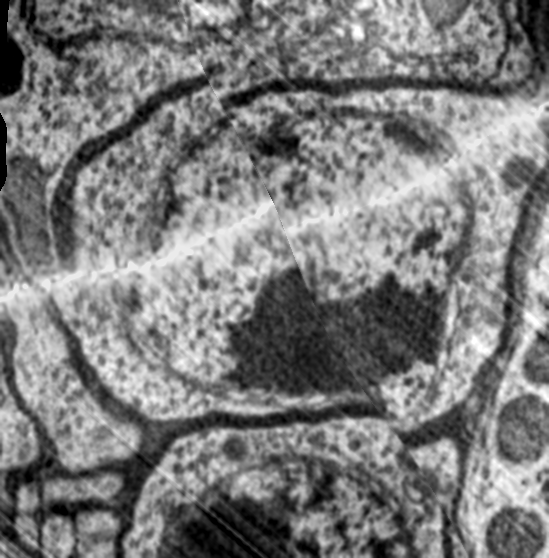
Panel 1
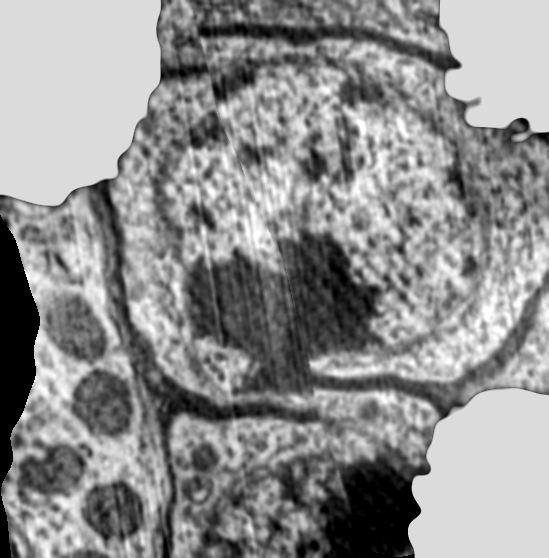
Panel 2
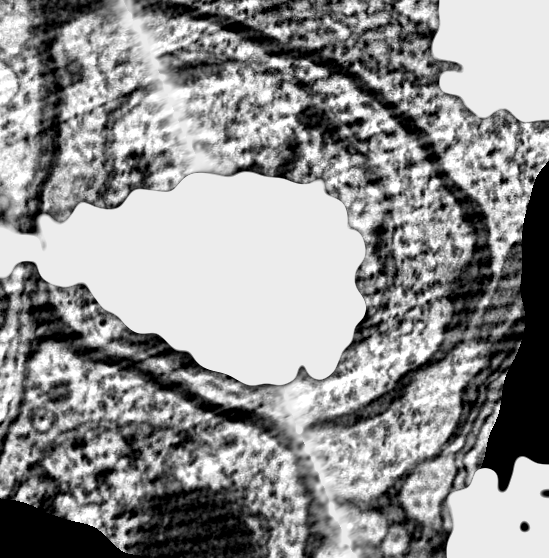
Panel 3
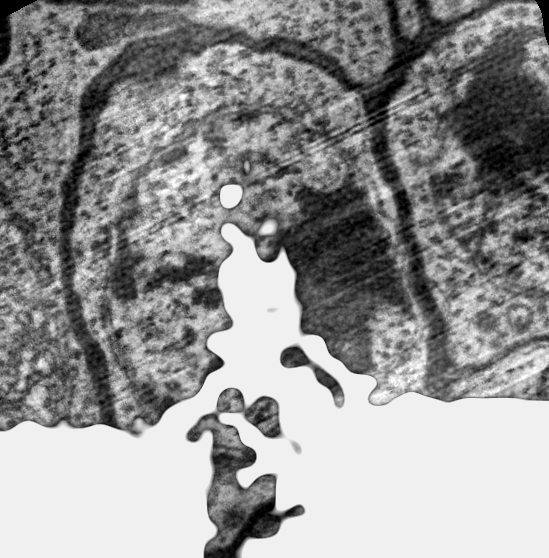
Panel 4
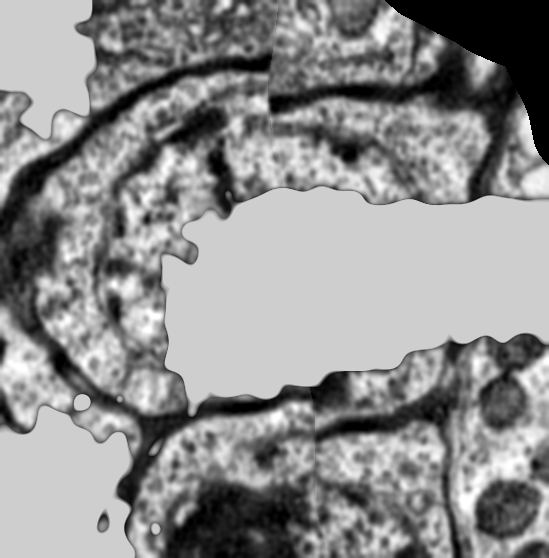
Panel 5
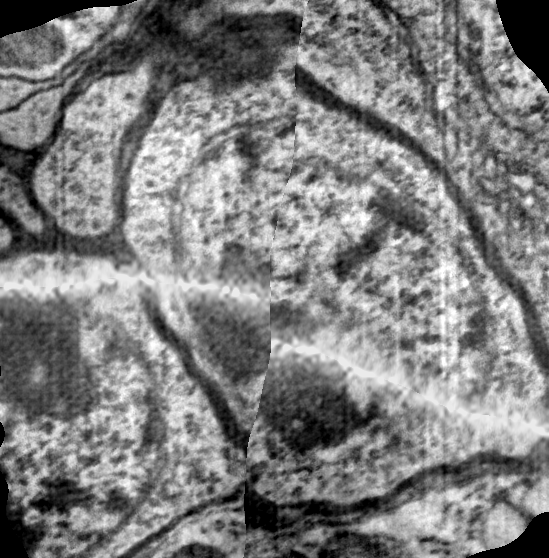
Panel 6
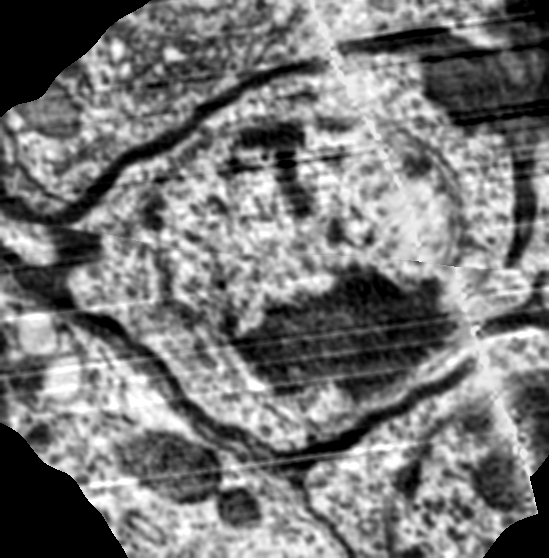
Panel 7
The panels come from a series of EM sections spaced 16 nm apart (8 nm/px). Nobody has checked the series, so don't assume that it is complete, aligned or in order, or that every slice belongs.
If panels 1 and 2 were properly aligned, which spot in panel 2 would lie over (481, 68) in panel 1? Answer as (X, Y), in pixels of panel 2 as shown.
(168, 52)

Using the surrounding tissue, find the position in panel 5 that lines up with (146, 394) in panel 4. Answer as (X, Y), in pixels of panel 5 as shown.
(320, 133)

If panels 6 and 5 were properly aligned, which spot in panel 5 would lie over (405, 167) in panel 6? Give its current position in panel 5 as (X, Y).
(162, 107)

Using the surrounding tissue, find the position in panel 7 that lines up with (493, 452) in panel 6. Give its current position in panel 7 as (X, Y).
(104, 315)

